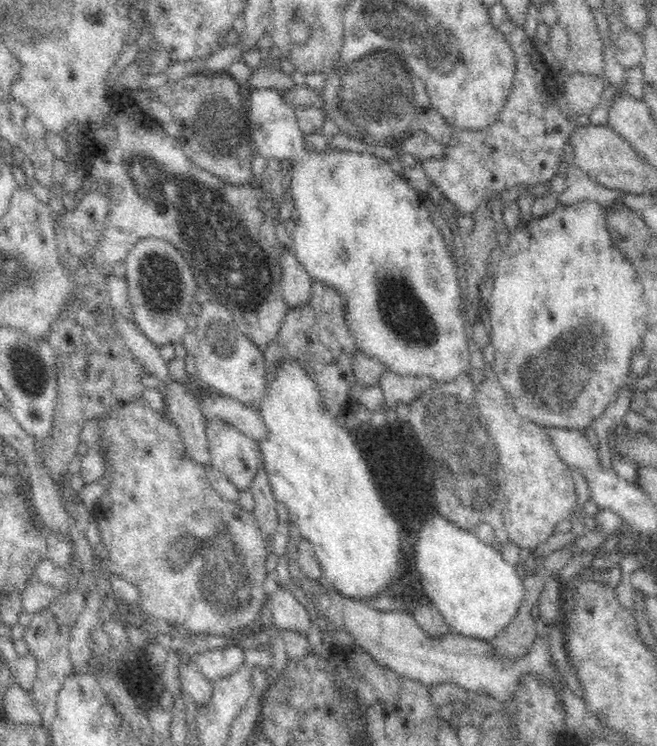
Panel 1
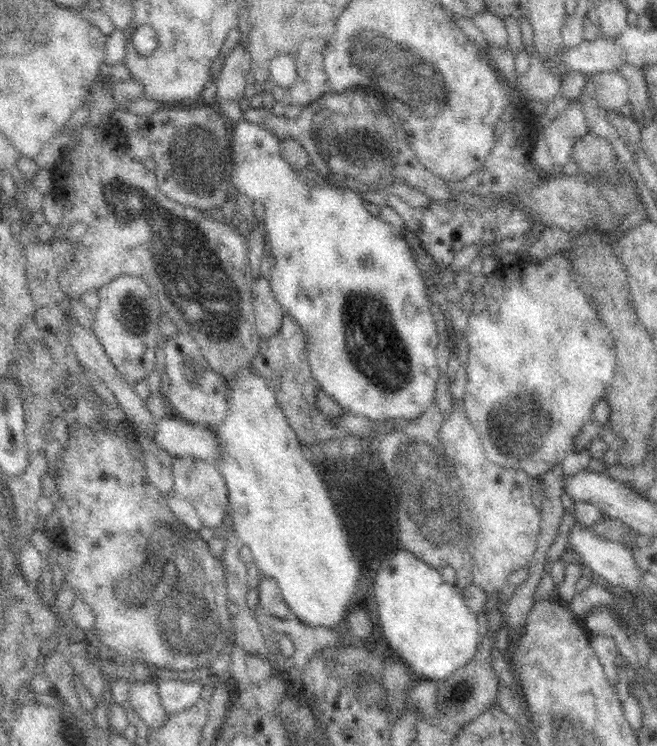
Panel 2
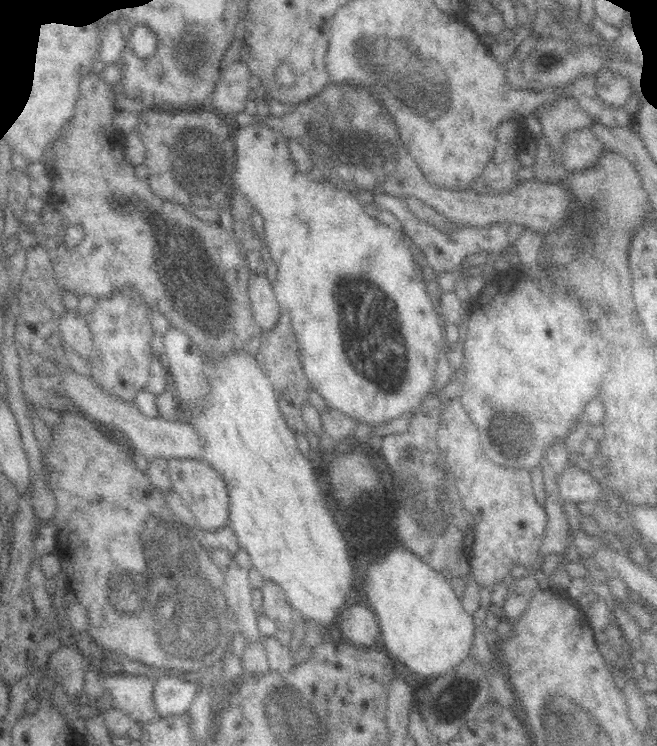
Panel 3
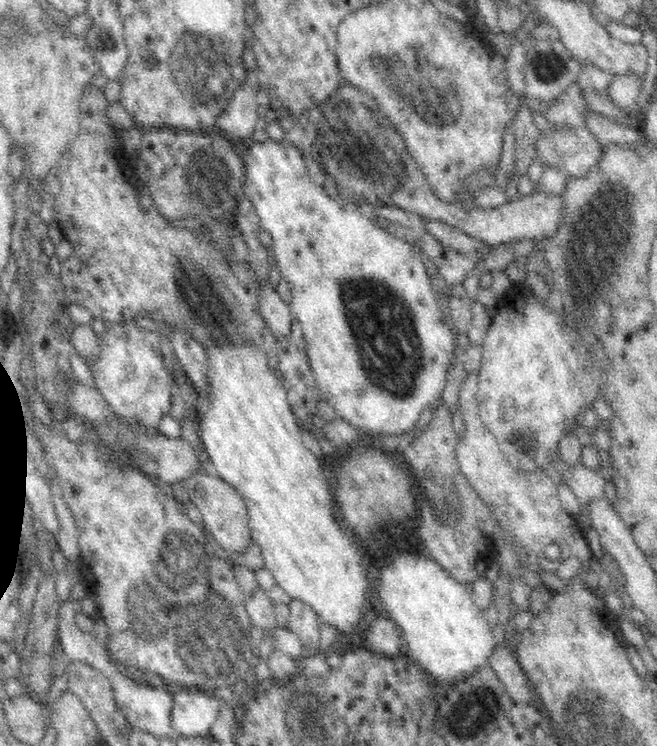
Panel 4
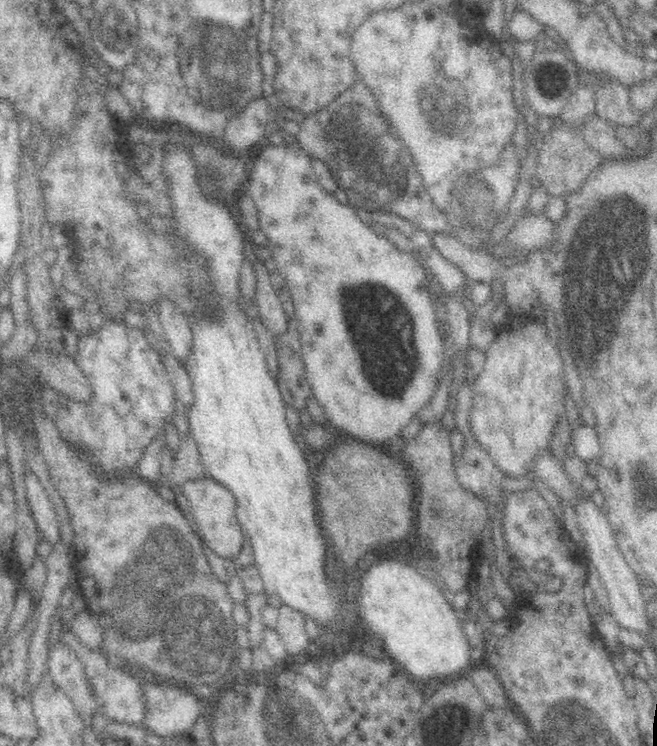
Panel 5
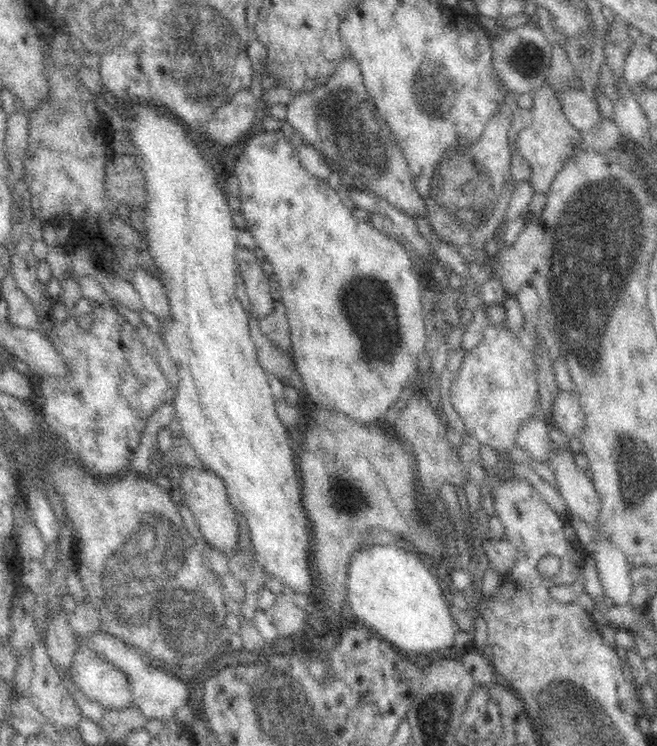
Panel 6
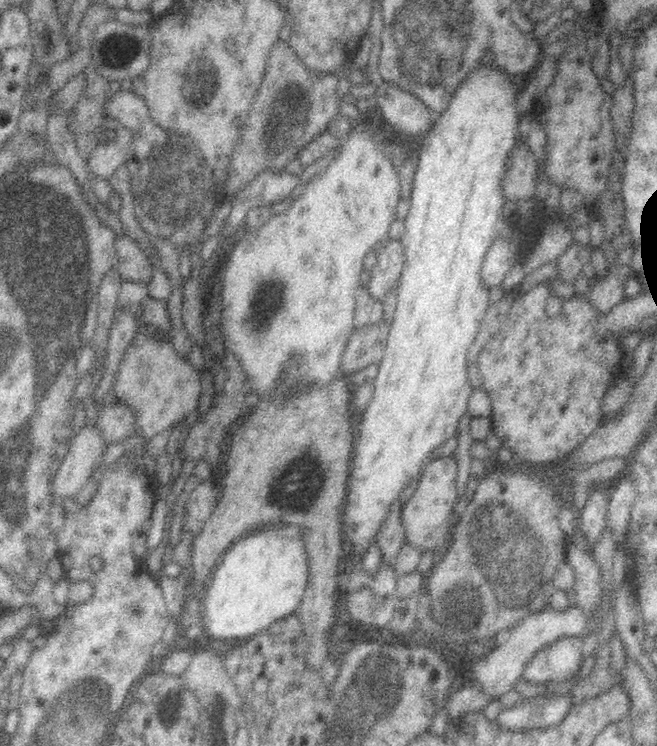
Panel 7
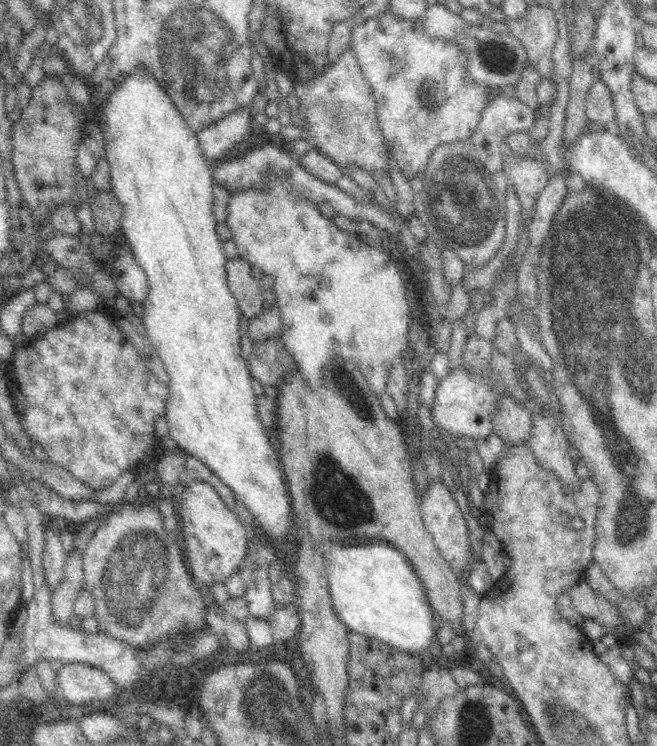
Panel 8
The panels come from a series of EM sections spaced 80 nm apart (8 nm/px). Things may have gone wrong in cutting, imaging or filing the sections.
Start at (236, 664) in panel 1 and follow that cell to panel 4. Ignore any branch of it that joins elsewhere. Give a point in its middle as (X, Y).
(192, 714)

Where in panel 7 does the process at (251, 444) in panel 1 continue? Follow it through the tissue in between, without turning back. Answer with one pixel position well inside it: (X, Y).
(426, 519)

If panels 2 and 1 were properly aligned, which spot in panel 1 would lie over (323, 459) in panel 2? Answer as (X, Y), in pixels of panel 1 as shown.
(354, 423)

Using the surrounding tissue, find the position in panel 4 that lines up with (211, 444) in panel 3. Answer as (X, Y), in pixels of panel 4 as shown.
(230, 459)

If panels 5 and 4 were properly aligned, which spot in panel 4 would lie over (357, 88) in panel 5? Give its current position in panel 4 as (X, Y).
(347, 84)

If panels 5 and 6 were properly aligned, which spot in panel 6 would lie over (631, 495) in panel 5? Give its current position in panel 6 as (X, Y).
(623, 474)

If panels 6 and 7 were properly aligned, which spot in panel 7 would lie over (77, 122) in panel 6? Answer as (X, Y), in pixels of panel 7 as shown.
(557, 102)

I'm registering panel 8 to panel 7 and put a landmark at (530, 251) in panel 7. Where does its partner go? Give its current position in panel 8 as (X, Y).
(104, 273)

